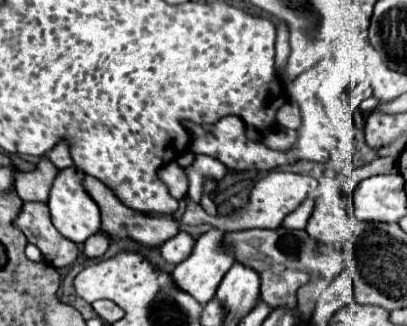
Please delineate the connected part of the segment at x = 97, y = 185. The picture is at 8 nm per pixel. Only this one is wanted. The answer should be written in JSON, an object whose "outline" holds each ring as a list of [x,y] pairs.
{"outline":[[[85,176],[85,178],[83,178],[83,188],[85,188],[85,192],[93,198],[93,202],[95,202],[95,204],[99,206],[99,210],[101,210],[101,230],[99,230],[99,232],[107,234],[109,238],[117,238],[117,236],[119,236],[119,238],[131,238],[131,240],[135,240],[135,242],[141,244],[141,246],[159,248],[163,242],[171,240],[171,238],[179,232],[179,226],[177,226],[177,222],[175,222],[171,216],[151,218],[151,216],[147,216],[147,214],[141,214],[141,212],[135,212],[135,210],[123,206],[123,204],[115,198],[115,194],[111,194],[109,188],[107,188],[103,182],[95,180],[93,176]]]}

